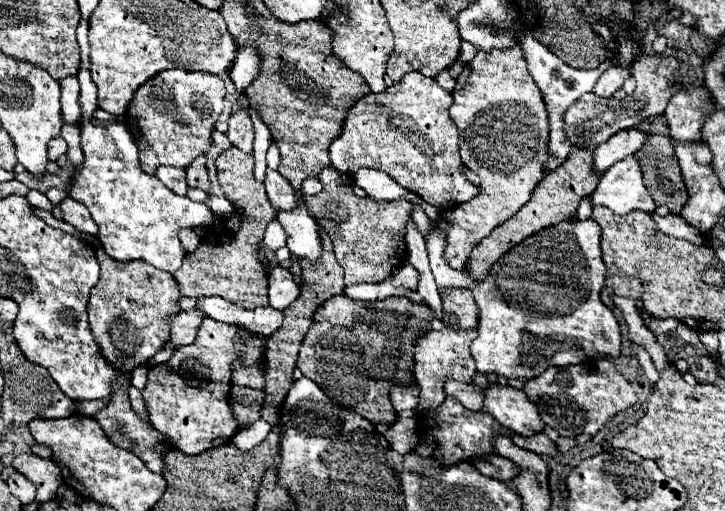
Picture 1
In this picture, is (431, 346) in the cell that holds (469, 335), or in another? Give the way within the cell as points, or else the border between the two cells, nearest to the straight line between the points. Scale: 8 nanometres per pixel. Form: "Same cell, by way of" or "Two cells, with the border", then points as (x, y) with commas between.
Same cell, by way of (450, 340)

